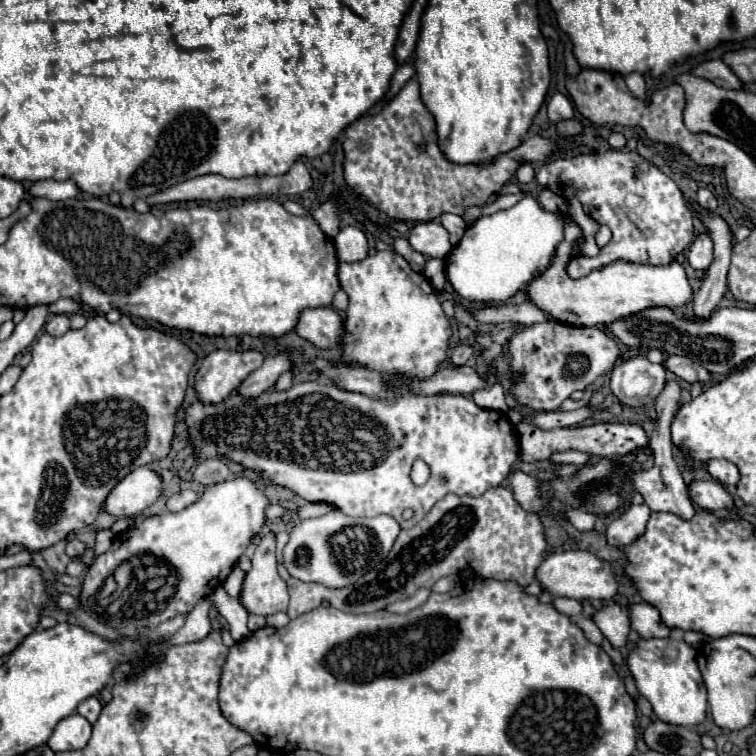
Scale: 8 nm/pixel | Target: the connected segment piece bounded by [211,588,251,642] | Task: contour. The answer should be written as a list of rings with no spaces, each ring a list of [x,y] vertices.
[[[217,588],[211,594],[211,602],[217,606],[219,614],[227,620],[229,632],[231,632],[235,642],[239,642],[239,640],[243,640],[243,638],[247,638],[251,634],[251,630],[247,627],[249,613],[238,598],[227,596],[225,590]]]

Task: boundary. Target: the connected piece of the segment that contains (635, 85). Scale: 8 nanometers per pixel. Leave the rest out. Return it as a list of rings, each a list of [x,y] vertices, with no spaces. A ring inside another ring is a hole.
[[[639,72],[627,74],[627,76],[625,76],[625,82],[627,82],[627,88],[629,88],[637,98],[645,98],[645,78],[643,78],[643,74],[639,74]]]

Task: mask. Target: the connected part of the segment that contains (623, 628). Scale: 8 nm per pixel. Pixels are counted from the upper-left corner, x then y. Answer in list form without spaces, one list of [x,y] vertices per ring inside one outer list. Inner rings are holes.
[[[605,604],[601,610],[597,610],[593,614],[593,622],[599,626],[599,630],[603,632],[603,636],[615,646],[615,648],[623,648],[627,634],[631,632],[629,626],[629,616],[627,616],[627,608],[621,604]]]

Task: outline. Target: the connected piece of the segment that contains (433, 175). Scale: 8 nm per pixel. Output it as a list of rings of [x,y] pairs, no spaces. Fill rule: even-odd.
[[[411,78],[379,112],[371,112],[347,128],[343,142],[345,180],[387,216],[403,222],[429,222],[443,212],[463,214],[471,206],[483,206],[523,162],[541,162],[553,148],[553,142],[531,136],[489,164],[453,164],[439,148],[435,118],[421,102],[419,82]]]

